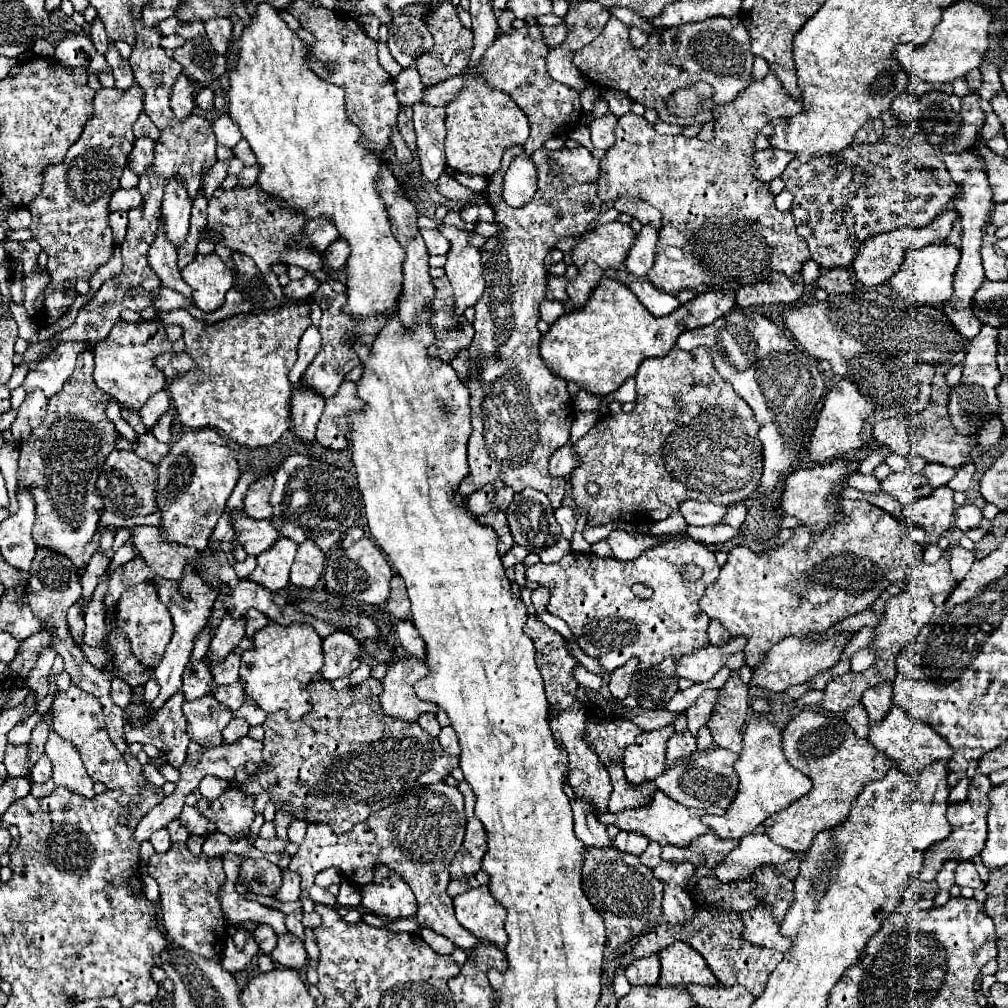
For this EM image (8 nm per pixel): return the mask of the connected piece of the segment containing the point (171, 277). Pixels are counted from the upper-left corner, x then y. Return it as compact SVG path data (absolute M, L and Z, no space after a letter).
M163 219L159 223L157 239L149 249L149 265L157 273L157 277L161 279L163 287L169 287L169 289L177 291L177 293L185 295L191 301L191 287L181 277L181 271L177 267L177 249L165 237Z

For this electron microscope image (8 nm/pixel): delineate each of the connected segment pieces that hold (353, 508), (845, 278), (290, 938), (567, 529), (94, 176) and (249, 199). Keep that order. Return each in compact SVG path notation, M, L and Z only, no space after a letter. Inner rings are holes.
M291 455L273 473L273 477L275 485L271 491L271 523L275 525L275 529L279 529L279 535L295 541L297 545L311 539L319 545L319 549L329 551L335 543L343 539L343 533L347 533L347 529L353 527L357 515L359 489L357 479L351 477L347 471L305 455ZM297 489L309 489L309 499L291 499L291 493Z
M835 267L835 269L823 271L823 275L819 277L819 287L821 287L823 291L827 291L829 295L857 291L851 273L849 273L845 267Z
M291 933L279 935L279 943L271 953L271 959L287 969L301 969L307 963L307 953L303 941Z
M559 507L557 511L555 511L555 519L557 519L557 523L561 525L561 535L563 537L567 537L567 539L571 539L573 537L573 531L575 531L575 513L573 513L573 509L569 509L569 507Z
M137 83L131 89L127 89L127 93L121 89L101 89L95 95L93 107L95 107L95 111L93 111L91 119L87 121L81 139L69 149L63 163L51 165L47 169L45 183L43 183L39 197L35 197L35 201L31 201L31 205L27 207L31 211L31 217L33 217L29 231L33 233L35 241L41 245L41 249L49 255L47 273L49 273L51 281L43 291L45 293L45 303L43 303L45 321L43 321L43 325L57 323L57 319L79 297L79 293L75 289L75 281L91 279L91 275L101 265L105 265L113 253L115 243L113 243L113 235L111 235L107 203L111 199L111 193L119 187L119 175L127 165L127 151L131 149L133 139L135 139L131 125L137 121L141 107L143 107L143 89L139 89Z
M257 185L249 187L249 189L241 189L235 187L231 191L223 191L217 189L209 201L209 209L207 209L207 231L205 237L215 237L221 239L231 251L239 251L249 255L257 267L261 269L261 273L265 275L265 281L269 285L269 289L275 293L275 297L281 297L281 285L277 281L277 275L271 271L273 263L285 263L285 265L299 265L303 269L307 269L309 273L323 269L325 261L321 257L321 253L313 253L309 249L291 249L287 251L287 243L293 241L305 227L305 215L303 213L295 213L291 209L283 209L279 207L279 203L275 203L273 199L267 199Z

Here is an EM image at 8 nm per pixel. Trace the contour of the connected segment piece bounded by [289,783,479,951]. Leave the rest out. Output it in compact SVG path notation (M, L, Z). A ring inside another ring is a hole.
M433 783L425 785L423 793L409 793L403 805L389 805L343 835L335 835L327 823L309 823L303 849L299 847L293 855L289 869L301 873L301 889L307 891L313 885L315 875L327 867L337 867L347 881L363 887L373 881L375 865L383 863L399 873L417 897L419 909L415 917L419 927L429 927L451 939L459 949L471 951L479 939L459 925L453 901L447 895L447 885L451 881L449 867L461 849L465 825L463 795L459 789L449 787L447 783Z

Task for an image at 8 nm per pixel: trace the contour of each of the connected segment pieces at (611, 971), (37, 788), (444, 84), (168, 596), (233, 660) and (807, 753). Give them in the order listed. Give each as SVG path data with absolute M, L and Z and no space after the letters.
M695 905L695 919L677 927L667 927L665 923L659 923L651 933L643 935L635 945L625 949L623 957L615 957L611 963L607 963L605 975L609 979L609 983L613 983L613 977L617 973L617 969L625 969L627 965L631 965L631 961L637 961L639 957L649 957L649 953L659 953L661 949L673 945L675 941L683 941L687 945L691 945L695 951L699 951L703 955L703 959L707 961L709 969L713 971L713 975L719 979L721 985L731 987L731 985L743 985L747 987L755 997L759 997L765 991L767 979L773 973L773 969L781 963L783 953L773 951L773 949L763 949L757 945L751 945L747 941L743 941L739 937L743 923L739 921L737 913L717 913L713 915L705 905Z
M49 779L49 781L45 781L45 783L41 783L41 785L37 785L37 783L33 783L31 785L31 795L33 797L47 797L47 795L51 795L51 791L53 791L53 787L55 787L55 783Z
M461 75L441 81L433 87L427 87L423 103L431 105L431 107L445 107L447 101L451 101L459 91L461 91Z
M189 565L185 567L185 577L179 583L179 591L177 591L177 583L167 581L163 577L155 577L153 581L155 581L159 599L165 603L165 607L169 609L169 613L173 617L173 627L175 629L173 629L173 639L167 645L161 663L151 671L151 677L159 683L161 691L159 691L157 699L151 703L151 713L145 713L143 719L153 719L155 713L161 709L161 705L165 705L169 701L169 697L173 697L173 693L177 693L181 689L181 673L183 673L183 669L185 669L185 665L189 661L195 635L205 627L205 623L209 619L209 613L211 613L211 607L213 607L213 601L217 597L217 591L213 587L205 585L203 579L197 575L197 571L193 567L189 567Z
M229 653L227 659L219 665L219 667L211 667L211 675L215 679L217 685L231 685L235 681L239 681L239 655L237 653Z
M801 711L791 717L783 729L783 751L787 763L813 781L813 789L807 797L801 797L787 809L771 815L763 825L771 841L795 853L805 853L819 831L843 823L843 817L849 815L851 803L861 789L895 767L895 761L891 761L885 753L877 751L869 741L861 741L847 721L837 715L823 715L817 711Z

